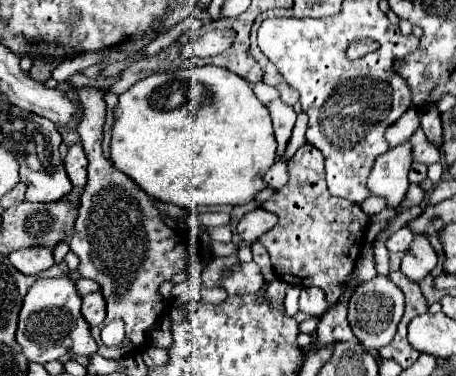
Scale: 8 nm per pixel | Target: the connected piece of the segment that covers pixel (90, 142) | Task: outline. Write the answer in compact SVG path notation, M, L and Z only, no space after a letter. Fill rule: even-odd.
M80 88L80 104L82 120L76 130L88 156L88 182L80 198L74 236L70 238L70 250L80 258L80 276L98 282L106 300L106 320L102 326L92 328L98 354L106 356L108 360L124 360L132 348L146 348L146 338L142 344L134 344L134 336L148 336L152 326L166 314L170 300L164 298L158 288L176 272L186 270L190 252L184 237L166 226L166 214L156 208L156 200L150 198L132 178L114 168L104 156L102 128L106 122L106 102L102 92L96 88ZM114 318L124 320L126 338L120 346L108 348L100 342L100 330Z

